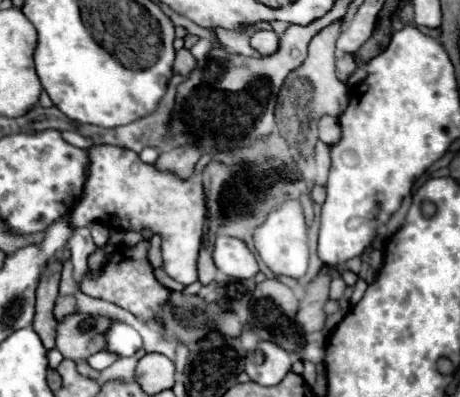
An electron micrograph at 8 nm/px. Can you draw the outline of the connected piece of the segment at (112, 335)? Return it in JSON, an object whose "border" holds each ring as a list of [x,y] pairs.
{"border":[[[113,322],[107,330],[107,350],[119,356],[133,356],[143,346],[143,340],[135,328],[125,322]]]}

